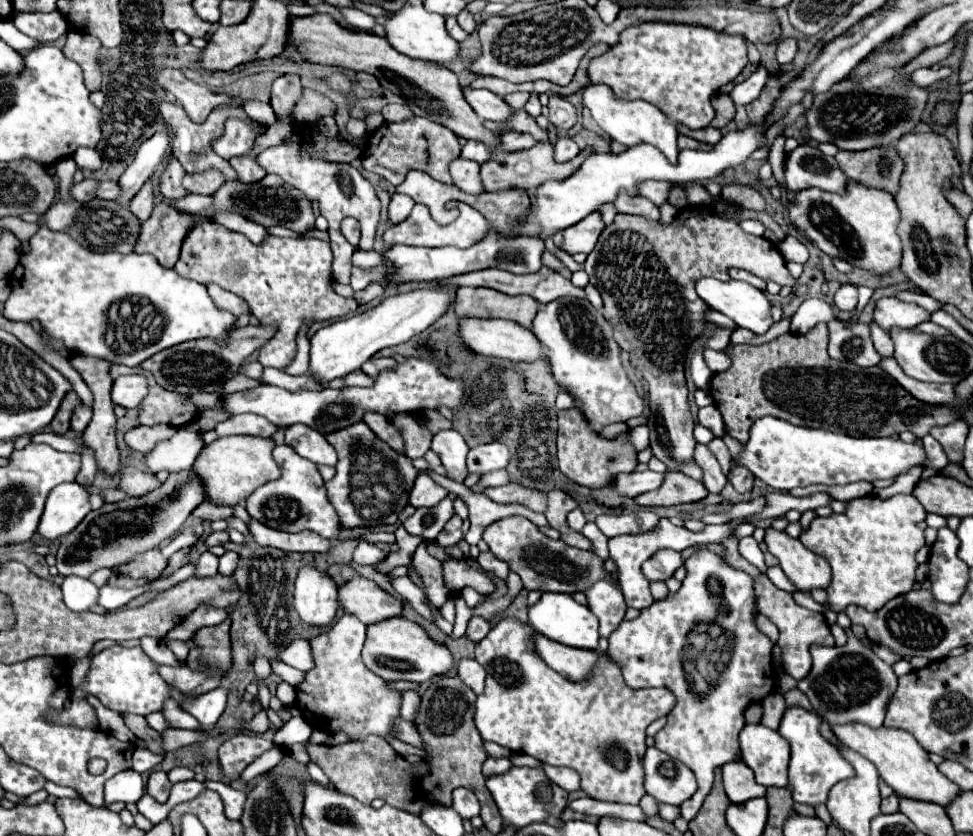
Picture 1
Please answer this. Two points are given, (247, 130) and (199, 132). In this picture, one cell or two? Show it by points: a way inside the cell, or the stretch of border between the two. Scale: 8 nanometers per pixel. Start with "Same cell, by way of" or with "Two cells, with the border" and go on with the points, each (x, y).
Two cells, with the border (229, 160), (220, 157), (212, 149), (211, 142), (220, 137), (224, 132), (226, 119), (239, 117), (240, 119), (247, 120), (247, 118)

